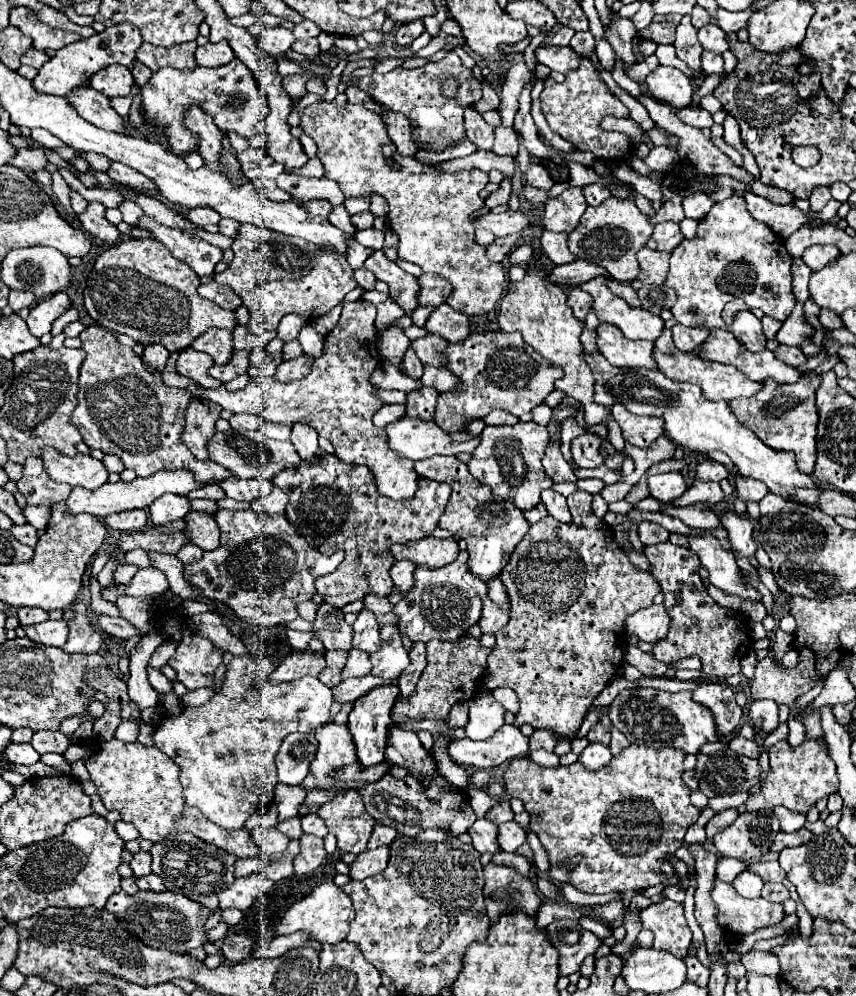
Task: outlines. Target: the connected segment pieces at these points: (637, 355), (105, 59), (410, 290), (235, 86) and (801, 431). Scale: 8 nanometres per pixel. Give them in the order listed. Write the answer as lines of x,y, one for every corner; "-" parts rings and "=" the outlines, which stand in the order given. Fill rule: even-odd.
601,322
597,326
597,348
613,366
647,370
657,368
653,360
653,342
627,340
613,324
=
127,22
105,28
101,34
95,34
91,38
85,38
81,42
75,42
75,44
69,44
69,46
57,50
55,56
49,62
45,62
43,68
39,70
39,74
35,78
35,88
39,92
45,92
45,94
65,96
69,92
69,88
83,84
95,72
99,72
101,68
107,68
111,64
121,64
121,66
131,70
133,60
135,60
135,52
141,44
143,44
141,32
137,32
137,28
133,28
=
377,250
373,256
365,260
365,266
375,274
377,280
383,280
389,286
389,298
395,300
407,316
413,314
417,304
417,292
419,292
419,280
407,272
403,272
395,262
387,260
387,256
=
237,58
217,68
201,68
201,66
193,70
161,68
143,86
143,110
145,116
155,126
163,128
171,150
179,156
197,150
197,136
193,136
193,132
183,128
183,114
185,108
189,108
191,104
199,104
207,114
211,114
215,124
223,132
237,132
247,140
255,136
259,130
263,130
263,122
269,114
263,88
257,84
251,70
=
801,374
797,384
777,384
777,380
763,380
761,392
751,398
737,398
729,402
737,420
749,428
761,442
765,442
773,450
793,452
797,460
797,468
805,474
813,474
815,468
815,434
819,412
815,406
815,392
821,384
819,374

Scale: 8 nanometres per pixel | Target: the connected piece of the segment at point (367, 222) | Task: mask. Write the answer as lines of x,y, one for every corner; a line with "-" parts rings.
363,212
363,214
355,214
355,216
351,216
351,220
353,220
353,226
355,226
357,230
367,230
367,228
373,226
375,216
373,216
371,212

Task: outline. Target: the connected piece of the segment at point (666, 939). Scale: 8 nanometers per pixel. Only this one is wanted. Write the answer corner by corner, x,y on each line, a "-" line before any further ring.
661,900
659,904
651,904
641,914
643,928
655,934
653,948
667,950
679,958
687,956
687,948
691,942
691,932
683,916
683,904
673,900

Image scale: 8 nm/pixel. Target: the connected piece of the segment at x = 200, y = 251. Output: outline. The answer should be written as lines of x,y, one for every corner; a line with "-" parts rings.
145,214
141,216
139,226
153,232
153,238
165,244
175,258
187,262
199,278
211,276
215,272
215,264
223,258
223,252
217,246
211,246
209,242
197,240
193,236
187,236
185,232
161,226
159,222
151,220

